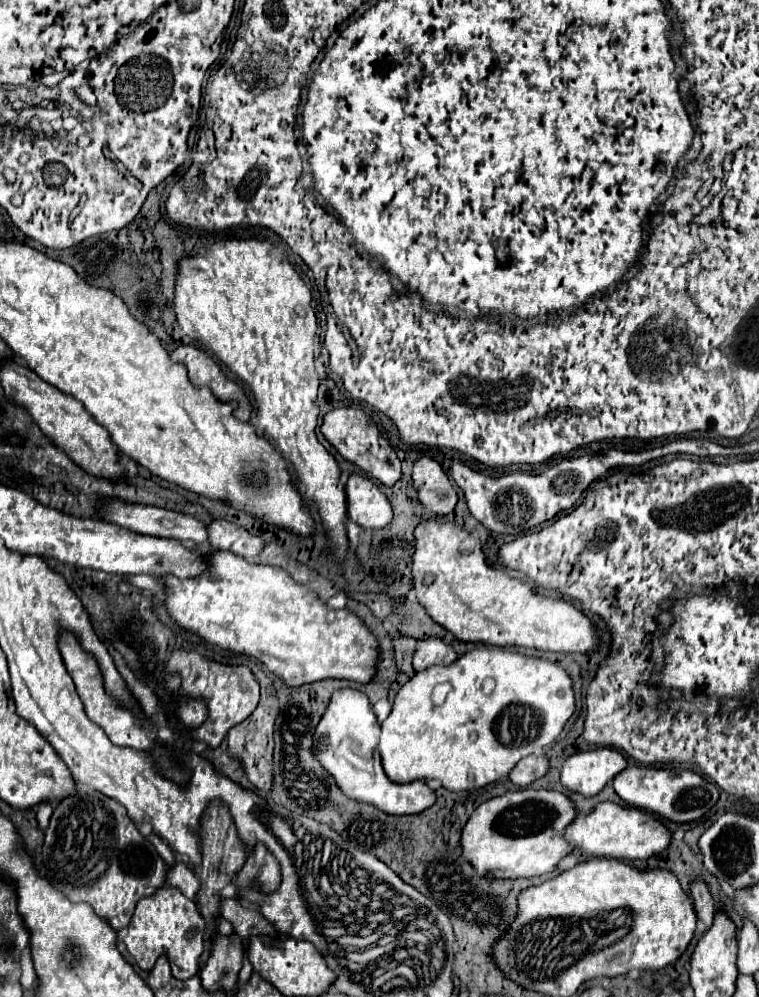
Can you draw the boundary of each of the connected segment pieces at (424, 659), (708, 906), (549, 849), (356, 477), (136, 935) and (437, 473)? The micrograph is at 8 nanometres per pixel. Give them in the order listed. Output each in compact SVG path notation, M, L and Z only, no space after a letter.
M441 639L431 643L419 643L413 653L413 669L423 671L431 665L449 665L455 659L457 659L457 653Z
M695 877L691 883L691 897L695 903L695 911L697 911L697 919L703 921L705 925L713 923L713 913L715 913L715 901L705 885L705 881L701 877Z
M523 789L489 799L475 809L463 827L463 857L479 871L479 875L517 879L539 877L551 873L559 861L571 853L571 845L563 839L563 829L575 821L577 809L569 797L559 791Z
M351 473L345 483L345 493L347 493L347 515L359 527L383 529L391 523L393 519L391 505L371 479L359 473Z
M163 887L155 895L145 897L137 903L133 919L123 933L123 943L139 969L151 971L155 961L165 955L171 965L171 975L177 979L189 979L199 973L199 957L203 953L205 921L199 915L193 901L187 901L179 889Z
M421 457L413 465L413 485L427 511L435 515L449 515L455 509L457 491L435 459Z

